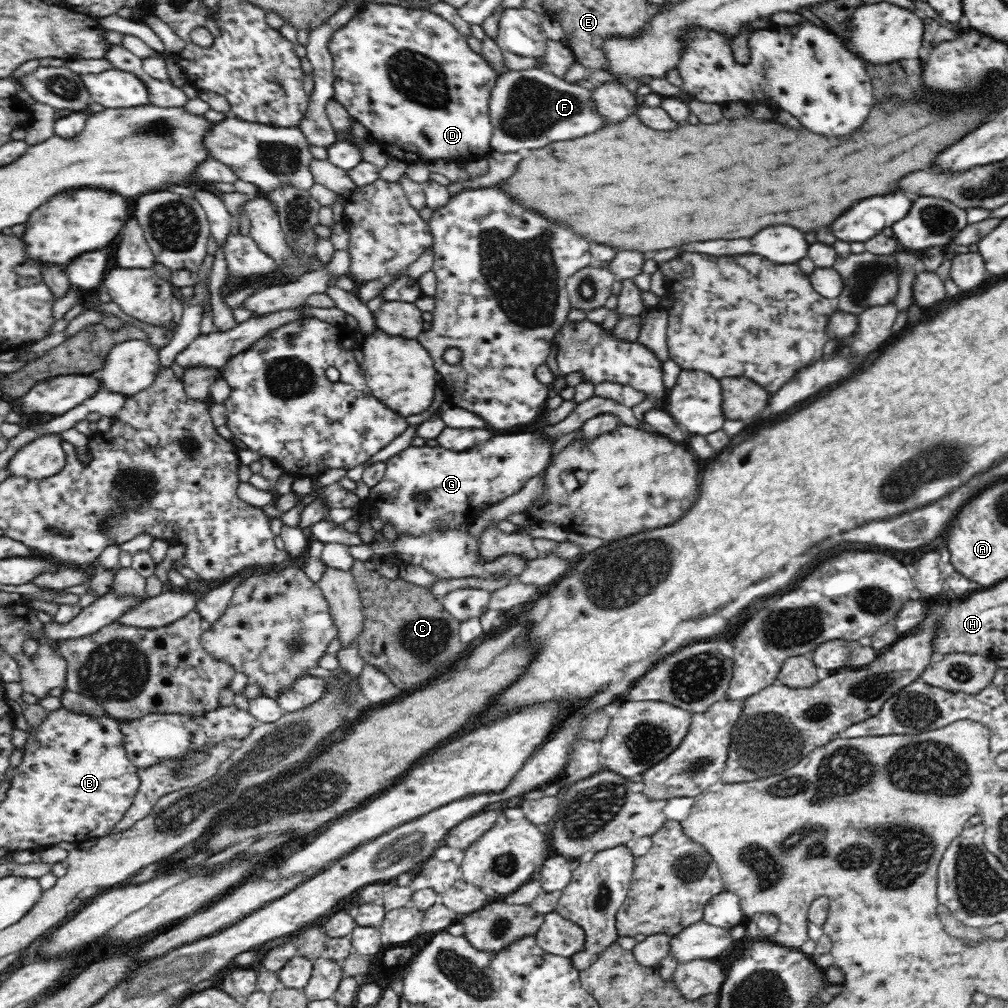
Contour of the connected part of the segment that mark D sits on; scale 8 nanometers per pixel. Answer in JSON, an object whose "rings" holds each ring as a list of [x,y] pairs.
{"rings":[[[364,3],[364,6],[340,30],[336,30],[330,40],[329,49],[334,63],[334,97],[348,109],[352,118],[361,123],[388,158],[398,161],[416,163],[431,160],[451,160],[454,163],[467,163],[477,157],[486,157],[492,151],[489,140],[492,136],[492,123],[489,117],[489,100],[491,88],[495,85],[497,72],[482,54],[474,52],[462,36],[448,20],[430,12],[429,9],[405,8],[391,3]]]}

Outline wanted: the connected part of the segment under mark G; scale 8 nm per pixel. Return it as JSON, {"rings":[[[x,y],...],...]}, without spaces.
{"rings":[[[527,433],[497,434],[486,444],[470,451],[454,452],[442,447],[409,446],[398,454],[385,460],[387,468],[384,478],[368,488],[368,496],[362,500],[368,511],[378,514],[383,524],[392,523],[398,531],[408,533],[426,533],[434,528],[434,523],[445,524],[448,527],[462,527],[470,525],[474,518],[485,510],[490,503],[501,502],[508,496],[520,492],[524,484],[540,474],[548,466],[552,454],[552,444],[543,444],[539,436]]]}

